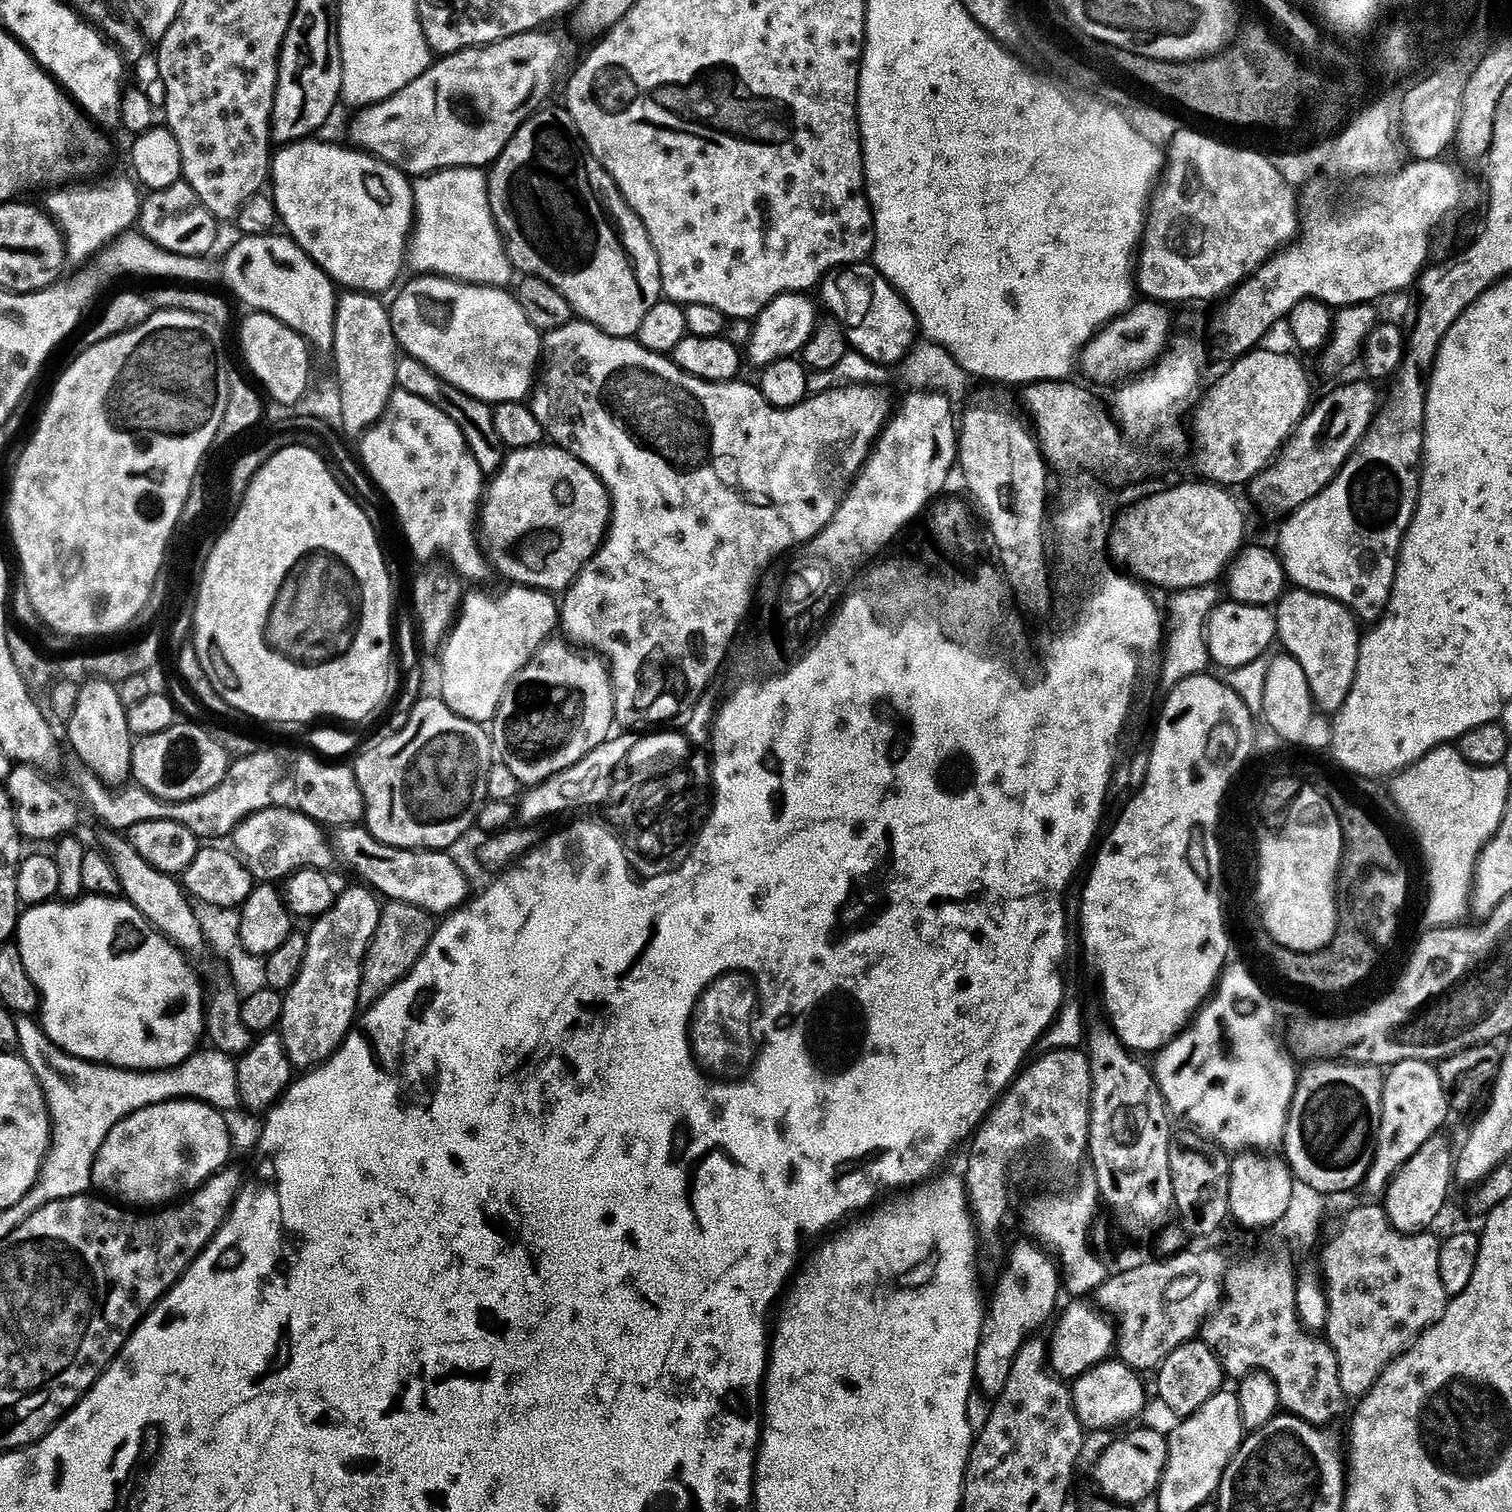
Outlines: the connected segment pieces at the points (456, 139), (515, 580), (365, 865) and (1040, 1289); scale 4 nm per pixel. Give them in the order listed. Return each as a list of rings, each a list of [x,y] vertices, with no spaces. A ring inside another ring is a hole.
[[[532,29],[531,32],[508,36],[496,44],[457,51],[454,55],[437,59],[419,78],[408,83],[398,94],[382,103],[361,109],[357,113],[358,118],[350,124],[349,145],[394,165],[410,178],[432,175],[447,168],[482,170],[489,167],[504,153],[506,146],[525,121],[547,105],[544,103],[558,82],[561,83],[571,73],[579,57],[576,42],[566,31],[550,29]],[[455,100],[471,100],[478,111],[484,112],[483,121],[474,124],[460,116],[452,107]]]
[[[548,447],[518,448],[507,453],[508,456],[506,456],[506,459],[501,463],[498,471],[495,473],[494,479],[496,481],[493,482],[492,489],[490,489],[490,484],[486,492],[486,503],[482,508],[482,520],[484,516],[484,536],[482,532],[482,540],[486,545],[486,556],[490,561],[491,567],[495,571],[497,568],[508,579],[508,582],[525,588],[538,588],[540,591],[549,594],[560,594],[571,588],[576,583],[580,573],[585,571],[593,563],[596,552],[602,547],[604,538],[608,534],[612,519],[612,502],[607,488],[604,487],[603,482],[594,474],[594,470],[590,470],[577,456],[573,456],[567,447]]]
[[[364,826],[335,829],[334,848],[339,859],[341,856],[377,893],[385,892],[388,900],[404,900],[437,918],[451,915],[471,897],[467,878],[447,851],[391,848],[378,842]]]
[[[1035,1243],[1032,1244],[1020,1244],[1017,1246],[1016,1249],[1012,1248],[1011,1251],[1007,1253],[1007,1261],[1006,1261],[1006,1271],[1000,1276],[999,1280],[994,1284],[994,1289],[996,1289],[996,1293],[993,1294],[992,1300],[990,1296],[990,1303],[987,1305],[986,1308],[986,1319],[984,1322],[984,1333],[983,1333],[983,1340],[981,1341],[980,1345],[978,1346],[977,1350],[977,1368],[976,1368],[976,1382],[979,1388],[979,1391],[984,1391],[989,1398],[995,1398],[1002,1394],[1002,1390],[1006,1386],[1006,1382],[1008,1381],[1008,1375],[1010,1374],[1010,1370],[1012,1369],[1012,1362],[1016,1359],[1017,1354],[1020,1353],[1020,1349],[1025,1347],[1026,1341],[1024,1340],[1027,1338],[1031,1332],[1036,1332],[1039,1330],[1040,1327],[1043,1326],[1044,1323],[1047,1322],[1048,1319],[1051,1321],[1053,1319],[1054,1313],[1057,1311],[1056,1308],[1056,1299],[1059,1296],[1062,1296],[1062,1285],[1061,1285],[1061,1273],[1058,1271],[1058,1264],[1055,1259],[1048,1255],[1045,1251],[1042,1251]]]

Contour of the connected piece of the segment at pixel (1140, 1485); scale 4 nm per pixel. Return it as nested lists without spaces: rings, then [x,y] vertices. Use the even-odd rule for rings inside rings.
[[[1140,1428],[1137,1432],[1132,1432],[1129,1436],[1124,1436],[1121,1440],[1116,1440],[1100,1456],[1100,1461],[1096,1464],[1096,1480],[1100,1483],[1100,1488],[1105,1497],[1111,1501],[1119,1502],[1122,1505],[1136,1506],[1139,1500],[1144,1500],[1153,1495],[1159,1489],[1160,1477],[1164,1474],[1164,1466],[1168,1463],[1169,1437],[1163,1436],[1160,1432],[1155,1432],[1152,1428]]]

